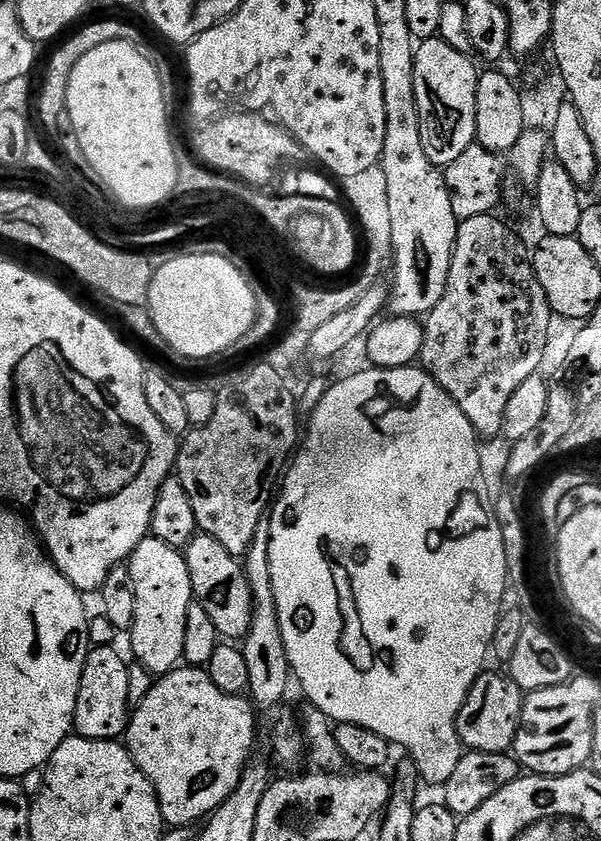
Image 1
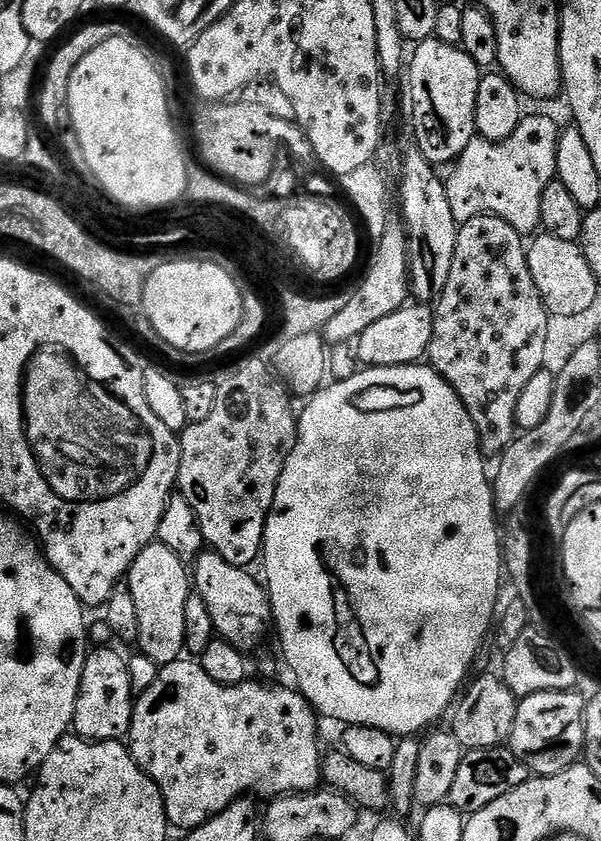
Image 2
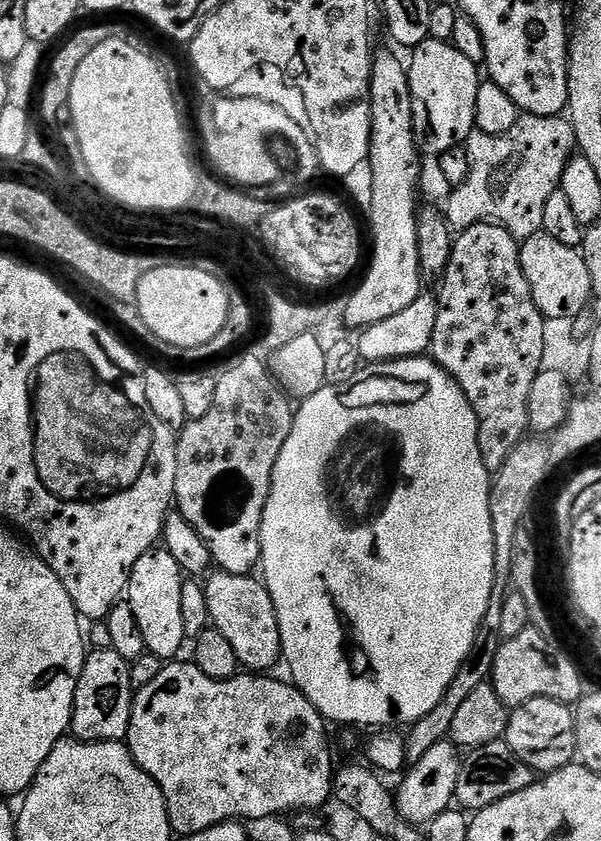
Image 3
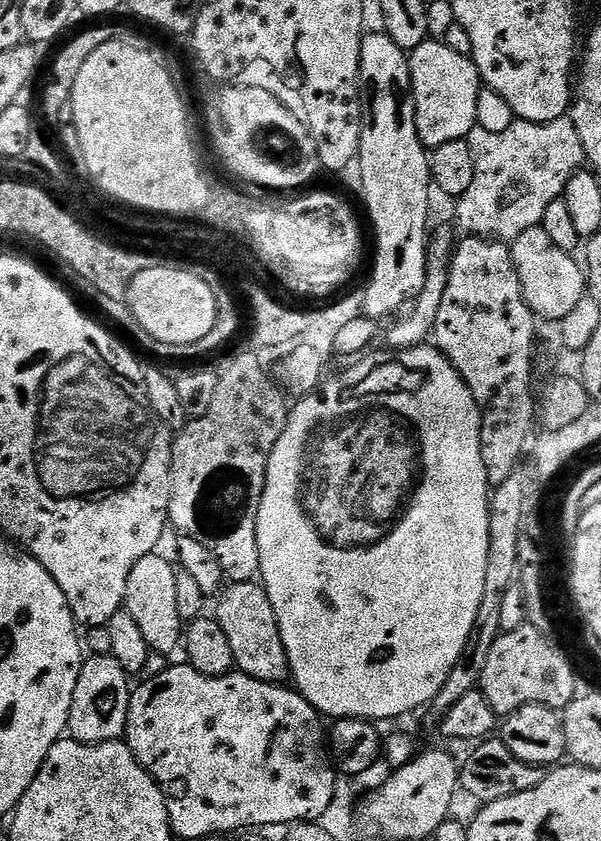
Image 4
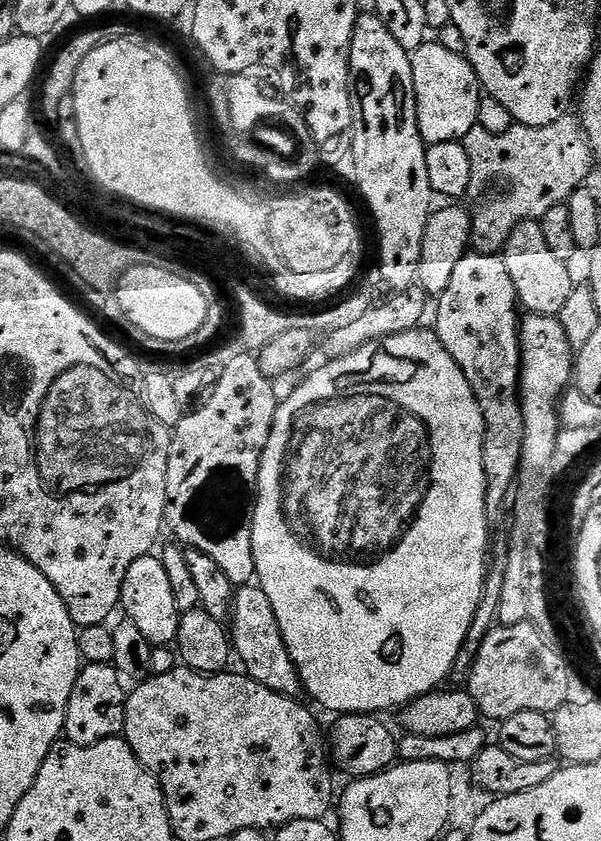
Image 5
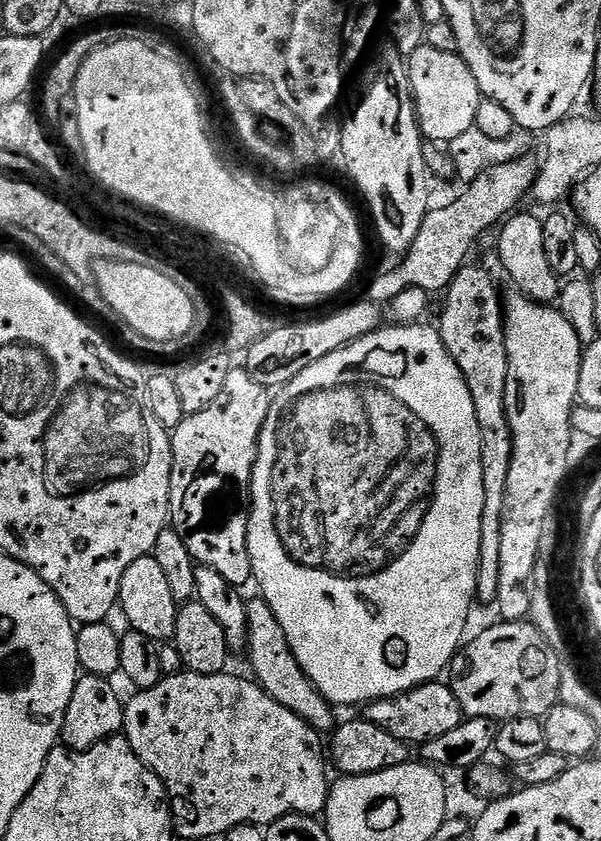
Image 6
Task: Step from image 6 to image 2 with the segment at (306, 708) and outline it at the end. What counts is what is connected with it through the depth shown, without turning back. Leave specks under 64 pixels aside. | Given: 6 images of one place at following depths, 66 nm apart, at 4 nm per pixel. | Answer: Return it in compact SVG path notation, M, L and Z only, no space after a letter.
M211 550L201 552L194 561L194 567L195 595L206 602L206 610L210 610L210 618L214 618L219 639L230 642L230 646L235 648L249 650L267 634L268 628L270 632L272 604L265 585L259 579L256 581L249 569L230 566L226 558Z

